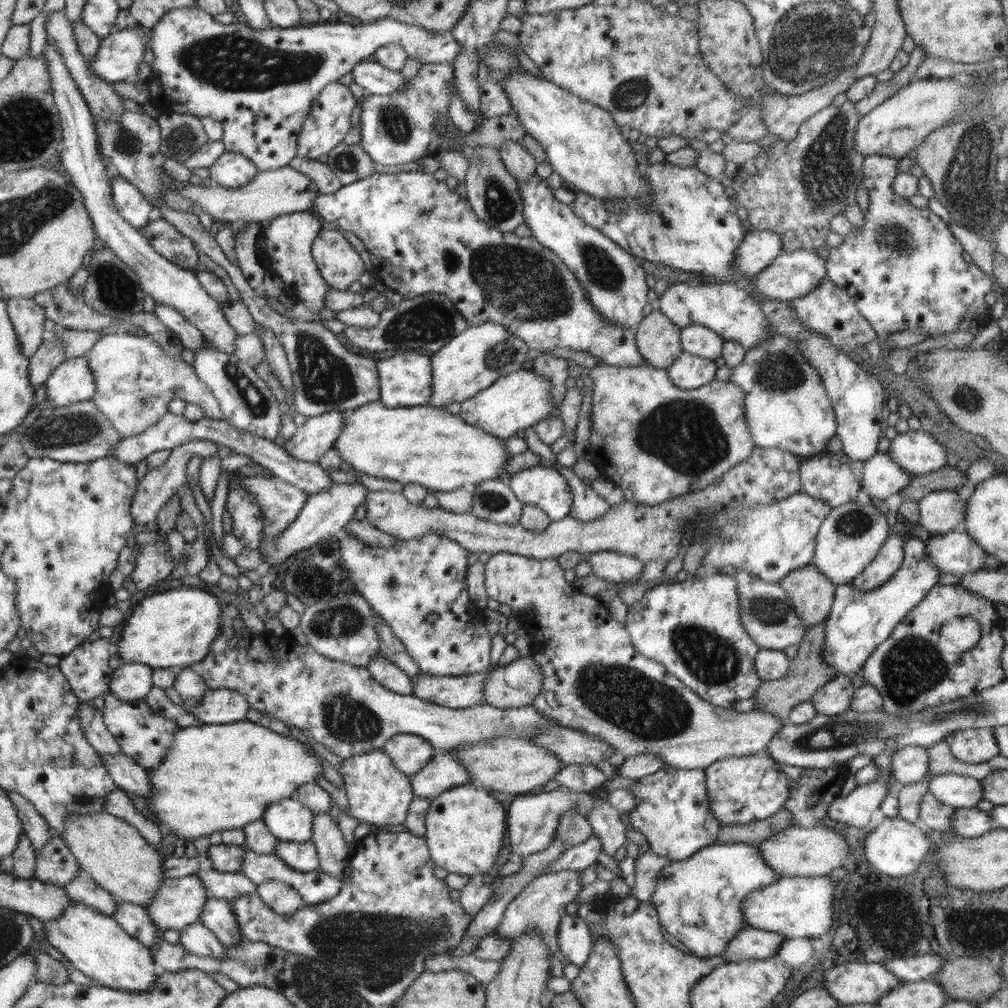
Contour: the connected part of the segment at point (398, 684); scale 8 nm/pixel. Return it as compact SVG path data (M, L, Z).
M378 654L378 658L372 660L366 666L366 669L372 673L374 680L392 692L401 695L412 695L412 692L414 692L412 677L408 676L399 666L396 666L382 654Z

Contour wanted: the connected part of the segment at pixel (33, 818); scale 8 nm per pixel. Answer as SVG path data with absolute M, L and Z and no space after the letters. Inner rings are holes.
M8 790L7 793L8 797L14 801L16 809L18 809L18 817L22 820L25 835L29 838L32 848L35 851L42 850L44 844L48 844L48 841L52 840L50 825L42 815L38 814L38 811L29 800L12 790Z

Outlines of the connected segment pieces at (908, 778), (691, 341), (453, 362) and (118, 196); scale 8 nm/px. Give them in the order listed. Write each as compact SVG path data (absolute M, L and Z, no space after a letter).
M906 746L892 753L891 770L902 784L916 784L929 772L929 763L926 747Z
M692 324L680 330L682 350L715 361L722 356L724 339L713 330Z
M484 322L480 325L468 326L430 356L432 398L428 405L447 408L453 401L464 402L488 388L500 377L522 369L529 350L530 347L524 339L510 333L508 327L504 325Z
M114 173L112 183L112 199L116 205L120 216L134 228L142 229L150 222L150 211L153 209L152 203L140 193L138 188L124 178Z

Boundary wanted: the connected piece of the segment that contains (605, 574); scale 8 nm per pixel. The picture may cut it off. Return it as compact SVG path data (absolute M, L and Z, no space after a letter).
M600 551L586 555L586 560L592 568L593 574L612 582L636 582L644 563L640 563L635 557L622 555L618 552Z

